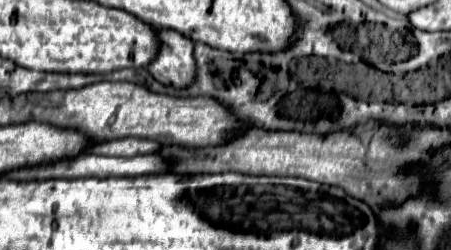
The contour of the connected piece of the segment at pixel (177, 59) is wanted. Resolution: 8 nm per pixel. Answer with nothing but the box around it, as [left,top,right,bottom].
[147,29,197,89]

